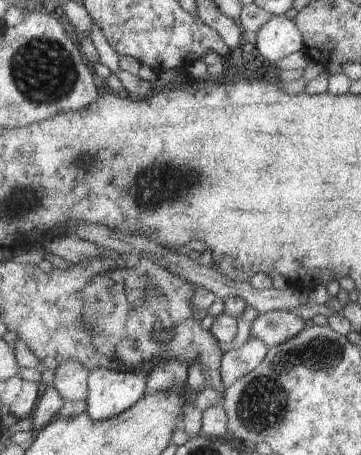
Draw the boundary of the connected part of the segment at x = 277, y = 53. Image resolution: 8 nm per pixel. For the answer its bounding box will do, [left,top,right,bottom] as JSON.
[255,16,305,63]

